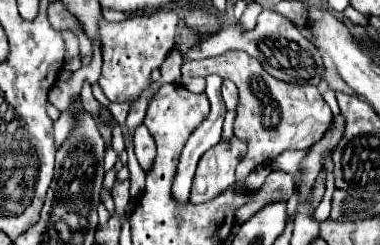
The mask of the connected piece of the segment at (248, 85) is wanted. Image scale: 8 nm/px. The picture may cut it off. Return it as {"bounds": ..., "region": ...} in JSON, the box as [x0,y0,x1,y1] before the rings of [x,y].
{"bounds":[182,52,332,180],"region":[[[224,52],[214,58],[182,64],[182,76],[210,76],[218,74],[238,86],[238,116],[234,120],[234,134],[248,144],[246,156],[236,168],[236,180],[244,180],[256,166],[268,164],[286,150],[306,150],[320,140],[332,120],[332,112],[316,86],[298,86],[270,76],[256,58],[246,52]]]}

